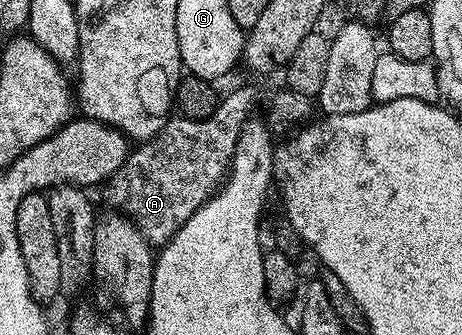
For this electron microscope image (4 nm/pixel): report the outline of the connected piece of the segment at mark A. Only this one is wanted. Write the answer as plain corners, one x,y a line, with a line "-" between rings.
239,88
232,96
224,95
215,115
203,121
191,121
184,118
168,119
164,128
152,140
144,140
139,148
128,155
124,164
105,181
107,200
116,213
128,216
141,230
147,243
162,246
171,239
172,234
200,206
215,195
228,175
231,161
239,146
239,135
244,124
252,119
255,108
255,92
251,88

